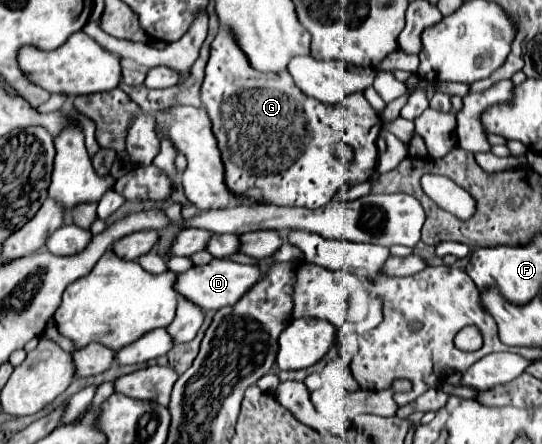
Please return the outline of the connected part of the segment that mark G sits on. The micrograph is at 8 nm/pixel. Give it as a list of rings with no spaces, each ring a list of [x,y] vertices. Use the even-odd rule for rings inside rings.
[[[219,29],[219,35],[211,43],[211,57],[207,61],[205,81],[201,87],[201,101],[213,123],[213,135],[217,139],[225,167],[225,185],[231,193],[241,195],[251,203],[317,209],[327,205],[341,187],[363,183],[375,171],[375,141],[379,137],[383,121],[379,121],[377,113],[363,93],[349,95],[343,103],[331,107],[325,103],[315,103],[315,99],[307,99],[307,95],[295,87],[287,71],[255,71],[247,63],[243,51],[239,51],[235,45],[235,39],[231,39],[231,35],[223,29]],[[341,141],[355,149],[355,159],[351,163],[341,163],[335,159],[335,147]]]

